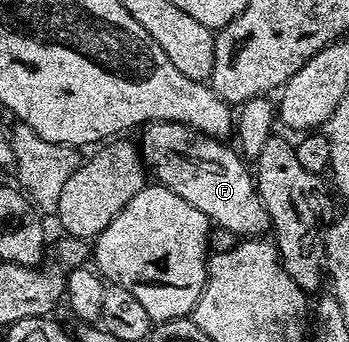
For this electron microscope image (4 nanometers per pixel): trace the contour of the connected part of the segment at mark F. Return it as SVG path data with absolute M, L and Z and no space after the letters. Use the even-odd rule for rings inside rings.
M175 120L152 122L143 129L142 155L157 181L178 198L202 210L213 225L233 232L236 238L260 238L269 231L270 217L256 192L253 173L243 164L235 147L227 148L215 136L207 136ZM148 128L148 129L146 129ZM145 131L145 132L144 132ZM241 160L241 161L240 161Z

